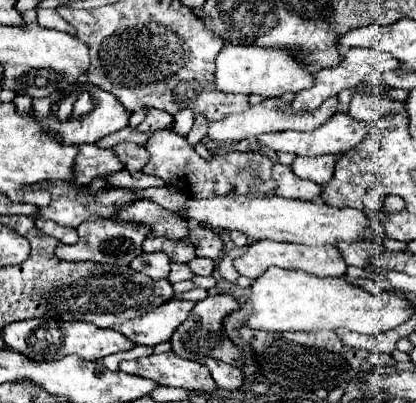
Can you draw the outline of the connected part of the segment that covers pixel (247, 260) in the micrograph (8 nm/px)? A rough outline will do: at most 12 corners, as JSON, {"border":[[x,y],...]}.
{"border":[[257,240],[233,260],[257,278],[269,266],[315,276],[343,276],[333,244]]}

